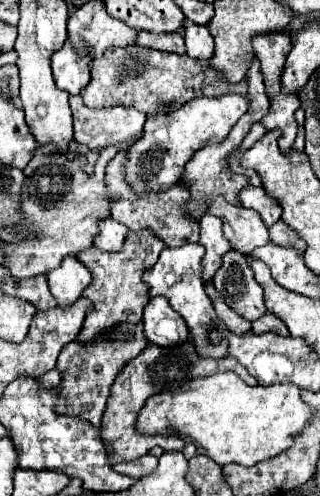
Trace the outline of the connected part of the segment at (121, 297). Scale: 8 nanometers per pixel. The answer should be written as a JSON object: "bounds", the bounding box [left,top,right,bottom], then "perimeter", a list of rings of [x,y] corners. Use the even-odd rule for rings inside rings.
{"bounds":[77,229,165,343],"perimeter":[[[129,229],[121,251],[105,253],[105,251],[99,251],[97,247],[89,247],[77,255],[77,259],[81,263],[85,263],[85,267],[93,275],[91,285],[83,291],[83,295],[87,299],[91,299],[95,305],[87,313],[87,319],[83,323],[81,333],[77,335],[77,341],[83,341],[83,343],[93,341],[97,335],[103,333],[103,329],[109,329],[121,321],[131,321],[131,323],[141,321],[143,307],[151,299],[149,285],[143,283],[143,273],[157,261],[159,253],[163,249],[165,249],[165,243],[161,243],[161,239],[157,239],[153,233],[149,233],[149,229],[141,229],[141,231]]]}

